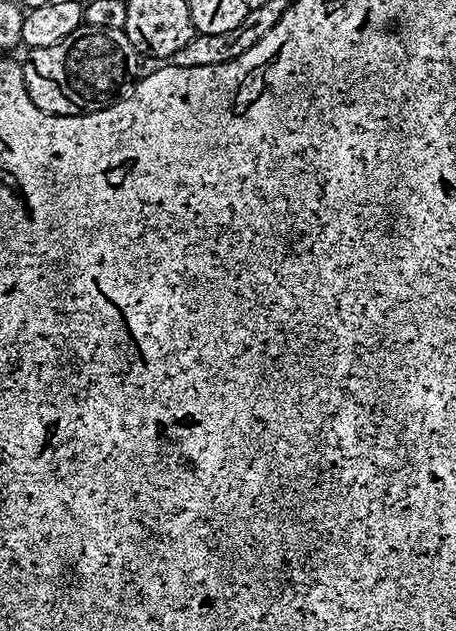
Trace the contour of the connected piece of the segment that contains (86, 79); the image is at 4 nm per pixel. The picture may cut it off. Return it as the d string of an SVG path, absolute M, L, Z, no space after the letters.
M85 30L55 46L32 48L27 55L22 68L29 97L35 106L53 116L98 112L126 100L143 72L142 53L138 52L131 38L127 38L124 30Z

